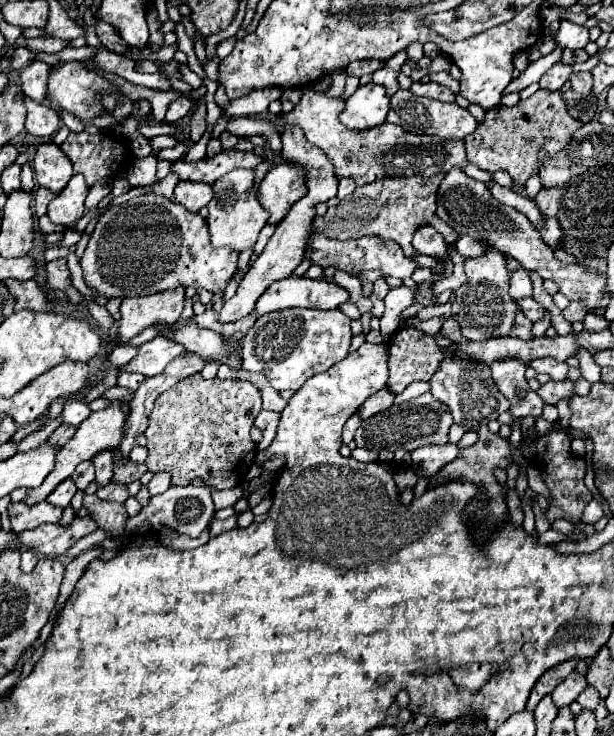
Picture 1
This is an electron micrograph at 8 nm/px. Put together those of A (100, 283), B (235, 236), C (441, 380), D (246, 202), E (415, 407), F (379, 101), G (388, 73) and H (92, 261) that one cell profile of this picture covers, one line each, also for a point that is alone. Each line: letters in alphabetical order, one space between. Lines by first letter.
A H
B D
C
E
F
G

